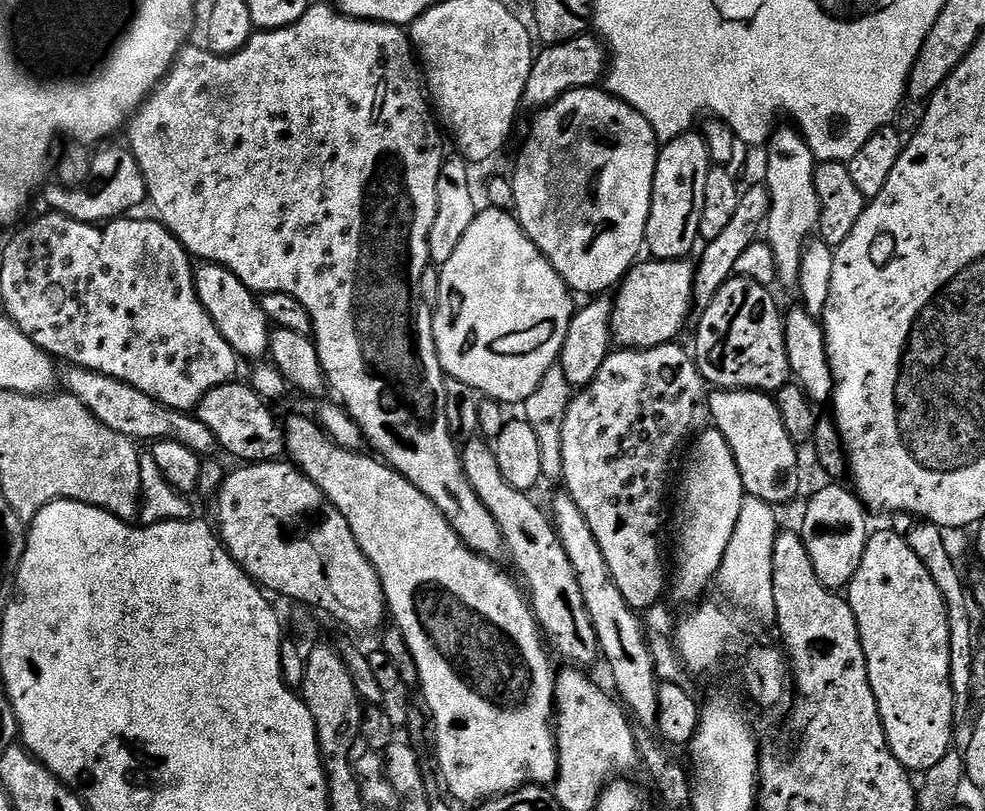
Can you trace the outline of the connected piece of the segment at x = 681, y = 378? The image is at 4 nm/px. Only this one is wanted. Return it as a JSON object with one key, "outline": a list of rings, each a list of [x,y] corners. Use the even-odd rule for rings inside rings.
{"outline":[[[673,342],[654,346],[653,348],[625,348],[623,350],[612,350],[598,370],[597,377],[586,387],[581,388],[573,395],[566,410],[565,425],[562,427],[562,477],[563,487],[568,496],[578,502],[578,510],[582,510],[582,518],[594,530],[594,538],[598,542],[598,550],[602,550],[602,558],[606,558],[606,566],[612,575],[612,581],[626,598],[629,608],[641,610],[640,608],[652,608],[660,600],[660,595],[665,595],[666,580],[664,584],[664,552],[660,549],[660,531],[664,528],[664,503],[668,500],[668,479],[672,476],[672,463],[680,452],[684,443],[687,445],[697,434],[704,431],[710,424],[710,413],[708,410],[708,397],[710,385],[696,365],[693,353],[684,348],[679,348],[679,343]]]}

